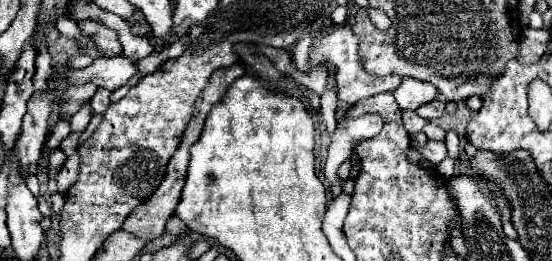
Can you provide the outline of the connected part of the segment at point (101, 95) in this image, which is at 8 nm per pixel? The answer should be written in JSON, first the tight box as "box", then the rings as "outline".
{"box":[89,87,111,115],"outline":[[[99,87],[97,93],[89,99],[89,105],[91,105],[93,115],[97,115],[97,113],[105,113],[105,109],[109,107],[109,95],[111,95],[111,93],[109,93],[107,89]]]}

